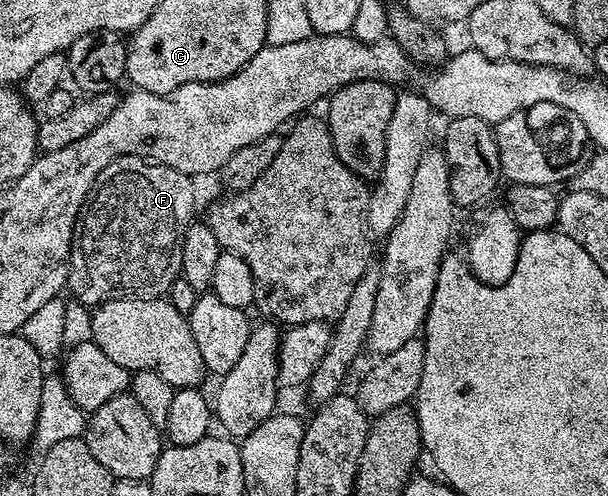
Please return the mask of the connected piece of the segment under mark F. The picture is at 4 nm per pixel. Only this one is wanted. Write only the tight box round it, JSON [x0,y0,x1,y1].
[66,158,196,308]

